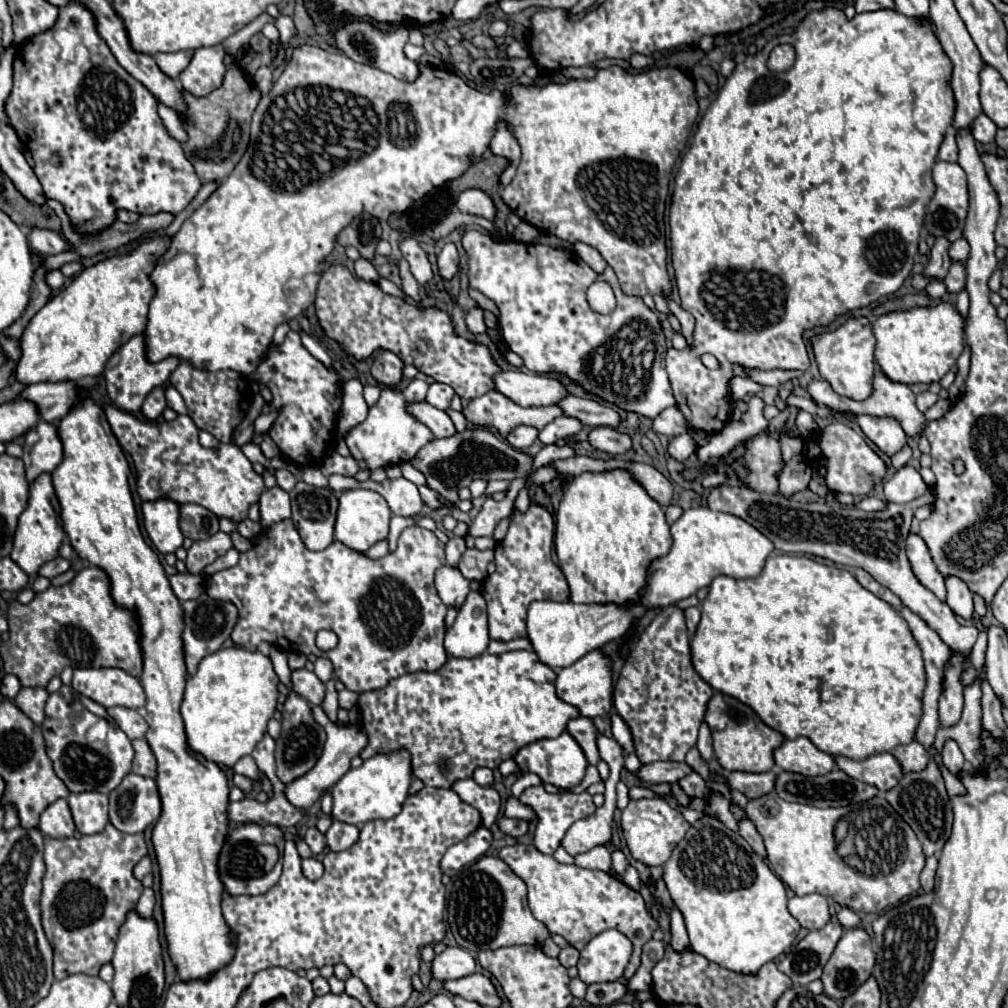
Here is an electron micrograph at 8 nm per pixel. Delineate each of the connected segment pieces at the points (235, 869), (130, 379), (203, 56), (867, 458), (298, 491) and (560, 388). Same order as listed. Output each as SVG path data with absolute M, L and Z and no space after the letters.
M246 823L246 825L228 833L226 845L224 845L220 859L218 859L218 869L220 869L222 883L230 895L262 895L278 883L280 873L282 873L282 861L278 861L272 867L272 871L264 871L266 861L264 861L262 853L258 851L258 845L262 845L262 843L276 845L278 851L282 853L284 833L276 825L256 825L256 823Z
M134 335L126 345L122 345L108 361L104 377L106 377L106 389L108 395L112 399L112 403L120 409L126 409L128 413L138 413L144 397L158 385L164 385L164 381L168 381L170 373L178 367L180 359L178 357L166 357L158 363L148 361L146 357L146 343L144 343L144 335Z
M224 45L200 47L196 49L192 63L182 71L180 83L186 91L202 97L222 83L224 71Z
M832 423L824 427L818 435L818 443L822 447L820 465L828 469L826 483L832 493L852 493L854 497L864 497L886 475L884 461L866 445L866 441L854 429L844 423Z
M298 481L290 491L292 521L302 543L310 551L322 551L334 541L334 521L338 499L330 489L318 489Z
M502 371L498 377L494 377L494 383L496 391L504 393L522 407L556 405L564 397L568 397L568 391L560 379L538 373Z

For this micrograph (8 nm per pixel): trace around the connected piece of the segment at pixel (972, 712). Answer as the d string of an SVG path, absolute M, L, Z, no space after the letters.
M976 675L976 679L964 689L964 711L960 721L954 727L940 727L936 733L936 743L928 749L932 755L942 749L946 739L958 741L960 749L964 751L964 757L968 763L980 767L982 753L978 753L978 725L980 725L980 697L982 697L982 679Z

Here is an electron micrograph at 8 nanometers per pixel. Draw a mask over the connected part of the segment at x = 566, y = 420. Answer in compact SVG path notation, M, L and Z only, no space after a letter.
M558 417L554 419L550 425L546 425L538 439L544 443L544 445L550 445L550 443L556 443L558 439L566 439L566 437L574 437L580 429L584 427L582 421L574 419L574 417Z

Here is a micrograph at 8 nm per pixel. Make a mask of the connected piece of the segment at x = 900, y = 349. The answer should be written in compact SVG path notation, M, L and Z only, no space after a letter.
M946 301L934 307L886 313L874 321L872 329L876 335L876 359L880 369L892 381L906 385L940 381L956 365L964 349L964 317Z

